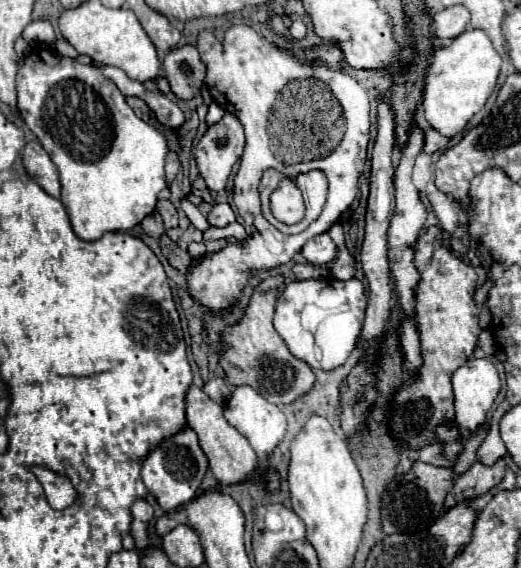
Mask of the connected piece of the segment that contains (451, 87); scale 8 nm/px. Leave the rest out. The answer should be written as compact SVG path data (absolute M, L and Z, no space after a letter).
M467 30L459 34L447 48L439 48L427 68L425 90L423 90L423 114L425 120L441 132L445 138L453 138L463 132L467 122L485 106L487 98L497 86L501 58L495 54L491 40L483 30Z

